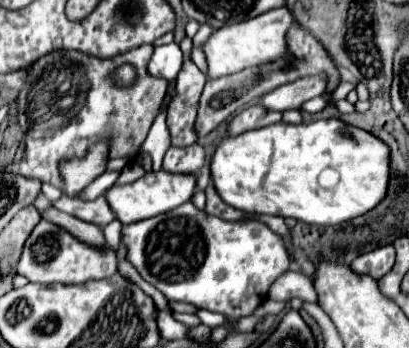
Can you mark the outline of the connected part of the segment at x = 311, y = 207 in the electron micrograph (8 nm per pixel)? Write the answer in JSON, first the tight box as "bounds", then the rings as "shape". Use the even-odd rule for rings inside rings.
{"bounds":[209,118,389,226],"shape":[[[335,118],[317,120],[311,124],[279,122],[275,126],[265,126],[259,130],[243,132],[239,136],[223,138],[211,156],[209,168],[217,194],[237,210],[329,226],[361,216],[383,200],[389,182],[389,148],[373,134]]]}

